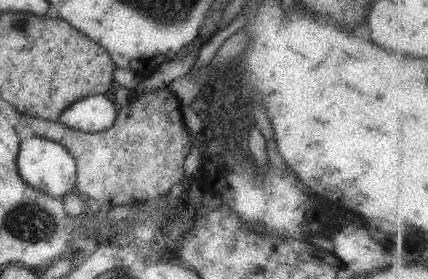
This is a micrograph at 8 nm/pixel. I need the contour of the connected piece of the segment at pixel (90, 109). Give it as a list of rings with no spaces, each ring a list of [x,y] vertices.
[[[98,94],[68,105],[56,121],[70,129],[93,134],[108,129],[113,124],[115,113],[114,103]]]

